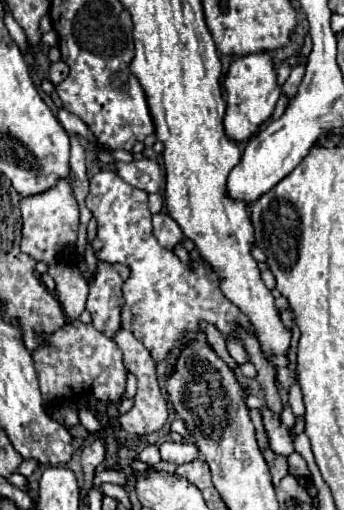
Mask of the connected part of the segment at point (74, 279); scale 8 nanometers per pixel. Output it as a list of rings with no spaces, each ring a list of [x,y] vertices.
[[[60,262],[48,266],[50,276],[56,282],[56,296],[68,316],[68,320],[76,320],[86,306],[88,284],[80,270],[70,262]]]

